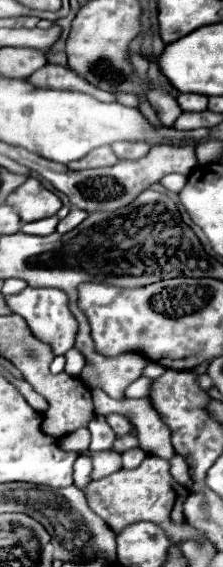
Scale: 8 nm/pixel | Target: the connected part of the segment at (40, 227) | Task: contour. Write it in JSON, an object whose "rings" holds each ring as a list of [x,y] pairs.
{"rings":[[[53,215],[53,217],[45,217],[45,219],[39,219],[39,221],[33,221],[33,223],[25,223],[21,227],[21,231],[23,233],[31,233],[31,235],[49,235],[49,233],[55,231],[57,223],[59,223],[59,219],[57,219],[57,215]]]}

